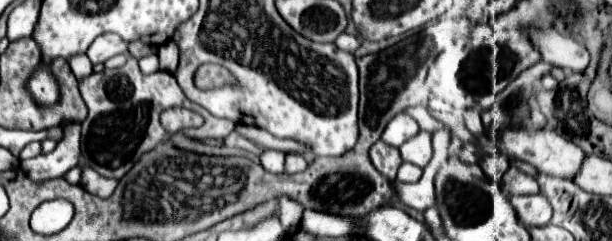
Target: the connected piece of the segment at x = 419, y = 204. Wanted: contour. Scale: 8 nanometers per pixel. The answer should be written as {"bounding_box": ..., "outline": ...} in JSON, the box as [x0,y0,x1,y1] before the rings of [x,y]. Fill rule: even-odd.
{"bounding_box":[392,159,440,211],"outline":[[[432,159],[424,167],[424,173],[422,173],[420,181],[416,181],[416,183],[392,181],[396,197],[404,205],[410,205],[410,207],[414,207],[418,211],[424,211],[426,207],[432,207],[434,205],[434,175],[436,175],[438,167],[440,167],[440,163]]]}

